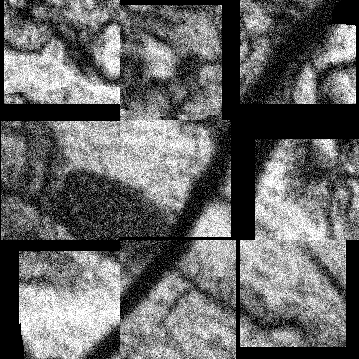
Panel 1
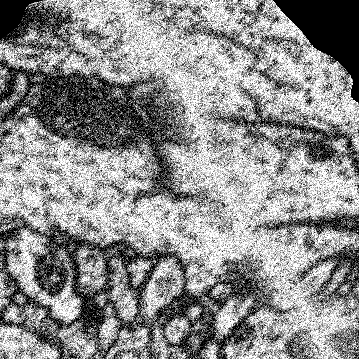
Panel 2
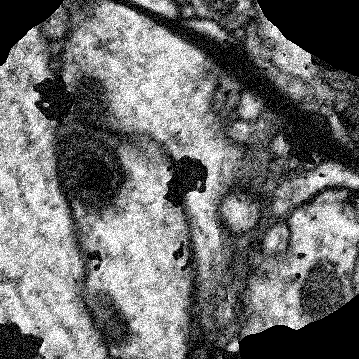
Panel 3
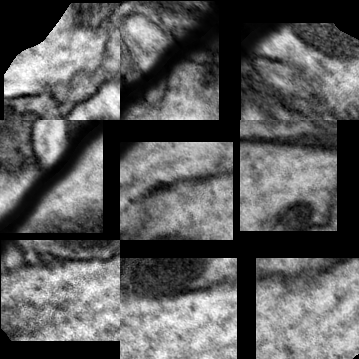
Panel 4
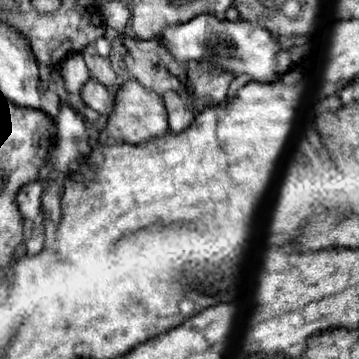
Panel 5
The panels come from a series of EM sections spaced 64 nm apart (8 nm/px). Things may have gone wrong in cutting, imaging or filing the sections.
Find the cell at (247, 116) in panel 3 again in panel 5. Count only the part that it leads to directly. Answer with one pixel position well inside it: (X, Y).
(180, 115)

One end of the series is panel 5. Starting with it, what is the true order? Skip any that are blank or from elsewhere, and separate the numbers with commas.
5, 1, 2, 4, 3

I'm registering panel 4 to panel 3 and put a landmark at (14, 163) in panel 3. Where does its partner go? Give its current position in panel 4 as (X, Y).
(145, 342)

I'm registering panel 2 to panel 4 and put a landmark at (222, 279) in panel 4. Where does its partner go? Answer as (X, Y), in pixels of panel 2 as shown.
(215, 115)

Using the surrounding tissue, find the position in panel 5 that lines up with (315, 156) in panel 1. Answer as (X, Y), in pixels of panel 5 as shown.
(82, 162)

